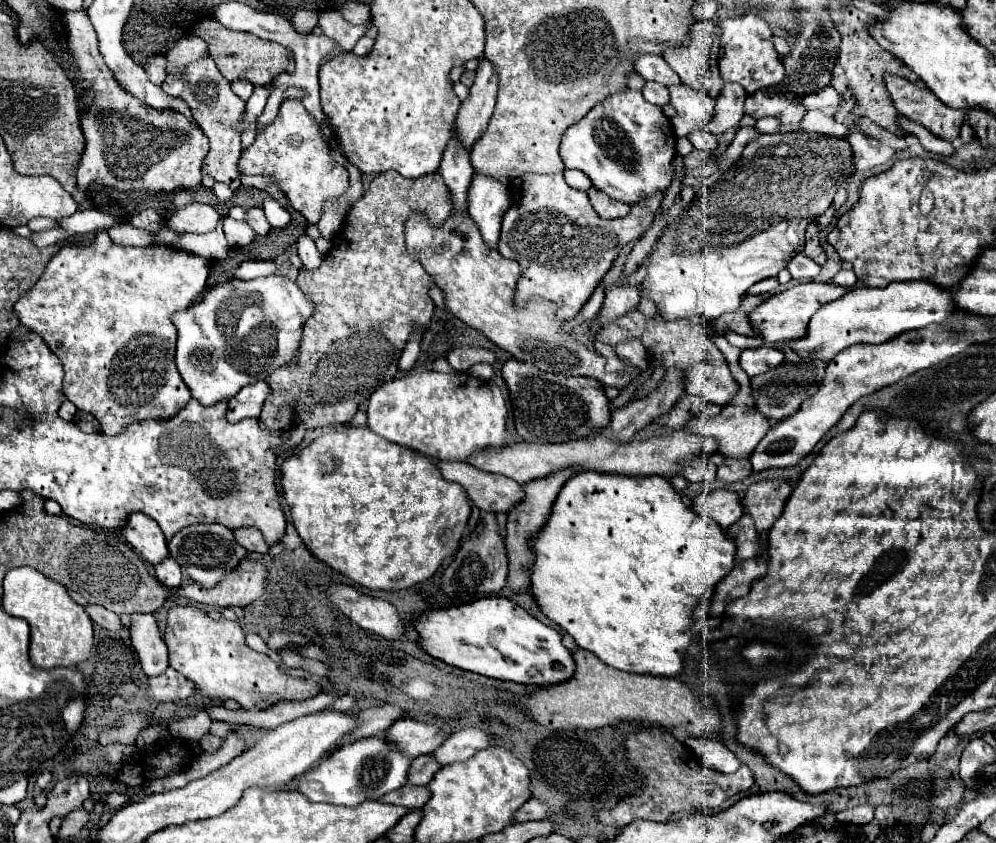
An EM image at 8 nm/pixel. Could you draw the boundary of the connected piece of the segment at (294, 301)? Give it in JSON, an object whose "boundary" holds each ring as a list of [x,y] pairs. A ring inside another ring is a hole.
{"boundary":[[[272,274],[256,280],[228,280],[220,286],[214,286],[202,302],[190,306],[190,310],[174,314],[174,326],[178,330],[178,346],[176,346],[176,366],[178,372],[200,404],[210,406],[220,400],[232,398],[246,384],[254,384],[260,378],[268,376],[280,364],[288,364],[296,358],[298,340],[302,336],[304,322],[312,316],[314,304],[304,296],[296,282],[290,278]]]}

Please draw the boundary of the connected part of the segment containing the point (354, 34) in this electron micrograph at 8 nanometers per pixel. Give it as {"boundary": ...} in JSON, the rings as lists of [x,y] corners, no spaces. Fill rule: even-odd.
{"boundary":[[[322,12],[320,14],[320,22],[318,26],[322,28],[322,32],[330,38],[334,38],[346,52],[350,52],[354,48],[354,44],[366,36],[366,30],[368,30],[368,22],[360,24],[360,26],[354,26],[346,20],[342,20],[342,16],[338,16],[338,12]]]}

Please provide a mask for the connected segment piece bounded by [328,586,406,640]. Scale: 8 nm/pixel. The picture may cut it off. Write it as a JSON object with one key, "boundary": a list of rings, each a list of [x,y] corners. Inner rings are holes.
{"boundary":[[[330,586],[330,600],[360,628],[374,632],[386,640],[400,640],[406,626],[398,610],[382,598],[372,598],[352,586]]]}

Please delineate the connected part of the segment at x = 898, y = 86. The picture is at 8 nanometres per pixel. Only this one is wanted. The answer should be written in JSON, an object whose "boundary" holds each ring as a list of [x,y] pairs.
{"boundary":[[[884,74],[884,82],[886,82],[886,88],[888,92],[892,94],[892,100],[894,100],[894,106],[896,110],[914,120],[914,122],[920,122],[922,126],[926,126],[932,134],[936,134],[938,138],[942,140],[948,140],[948,142],[956,142],[960,138],[960,126],[964,122],[964,116],[966,116],[966,110],[954,110],[954,108],[948,108],[946,104],[942,104],[934,92],[930,90],[920,90],[918,84],[914,80],[906,80],[906,78],[900,78],[896,74]]]}

